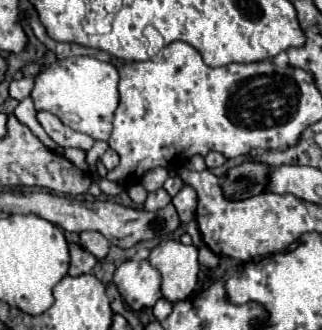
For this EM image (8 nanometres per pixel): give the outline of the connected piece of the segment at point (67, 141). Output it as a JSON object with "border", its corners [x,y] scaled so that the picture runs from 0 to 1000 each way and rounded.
{"border":[[[115,336],[115,367],[127,373],[127,385],[140,391],[140,403],[189,445],[245,445],[245,452],[283,452],[289,445],[289,421],[264,403],[239,403],[220,385],[196,379],[165,342],[146,336]]]}

